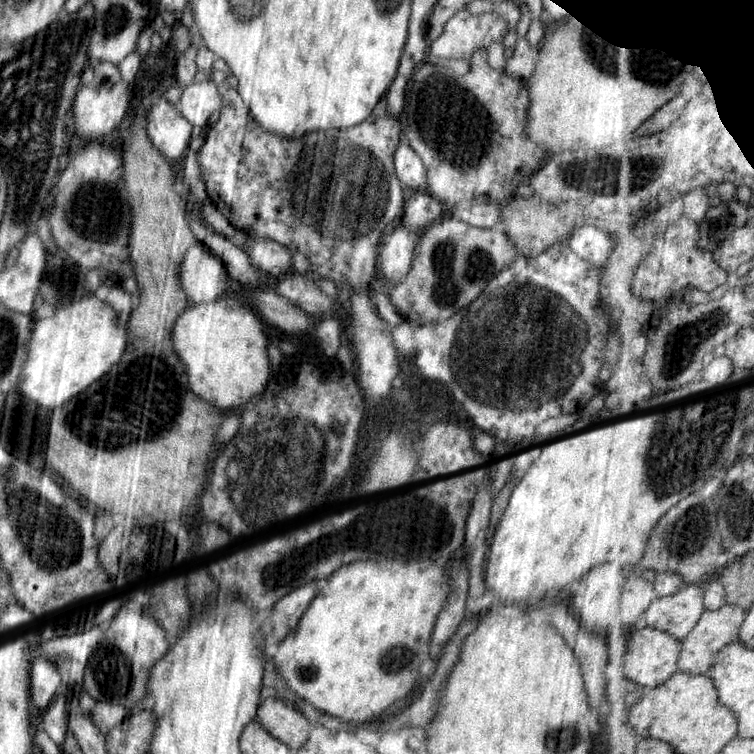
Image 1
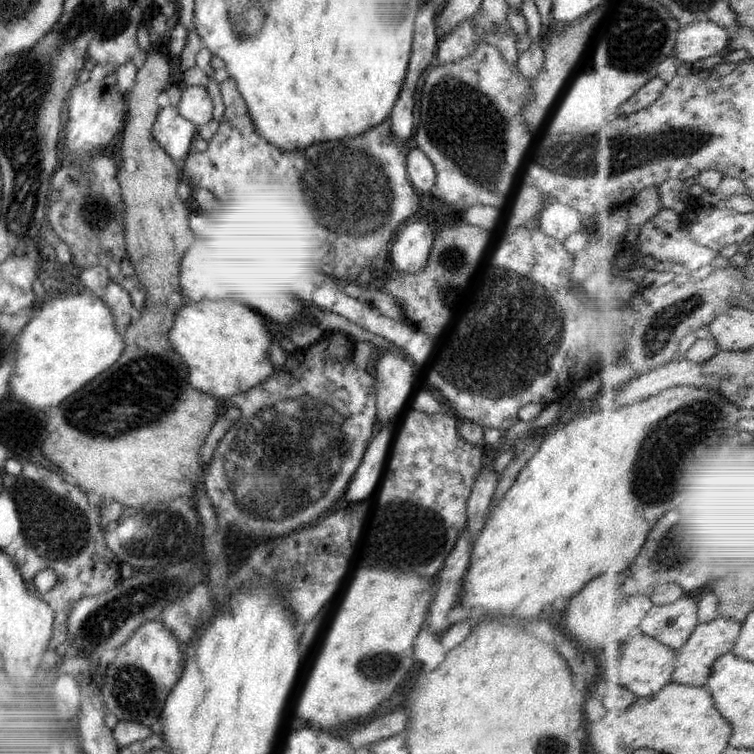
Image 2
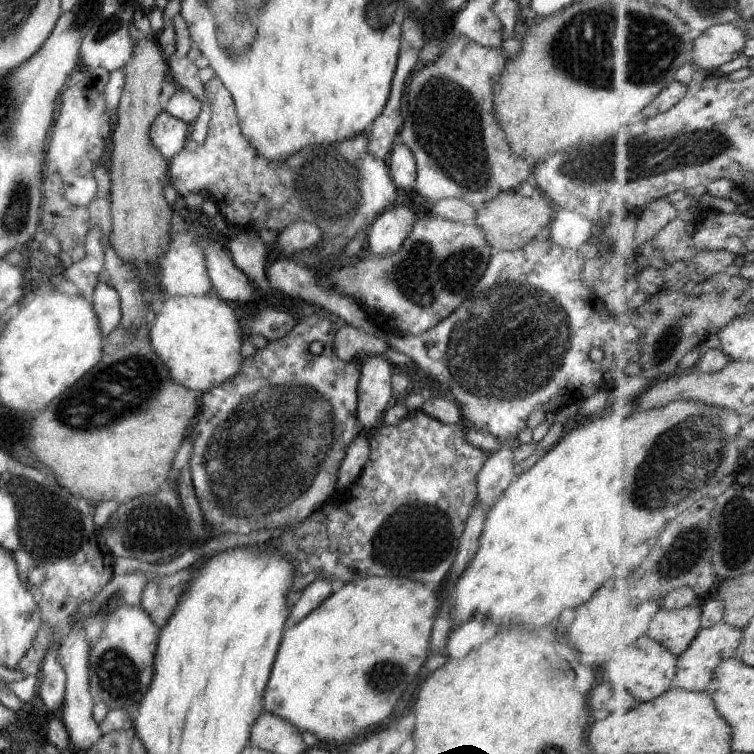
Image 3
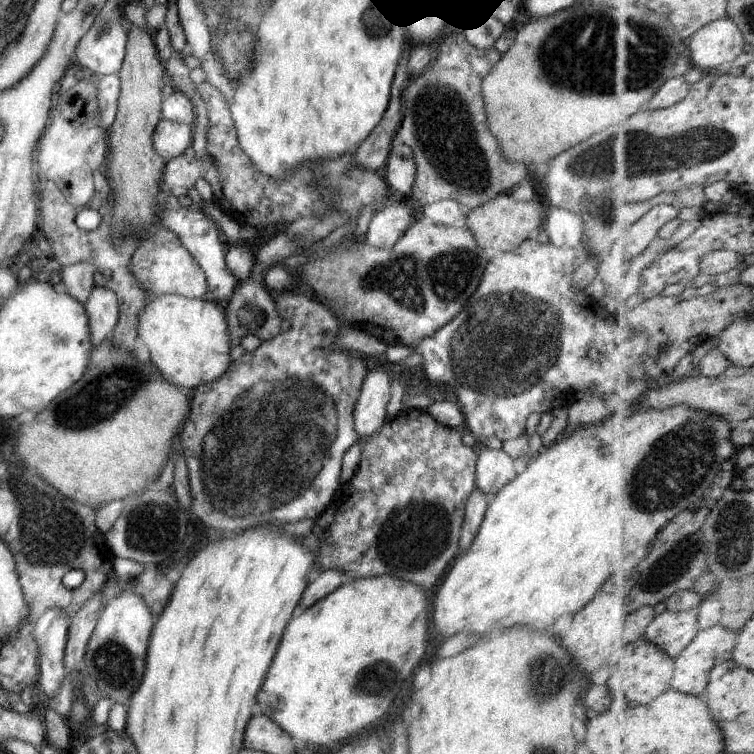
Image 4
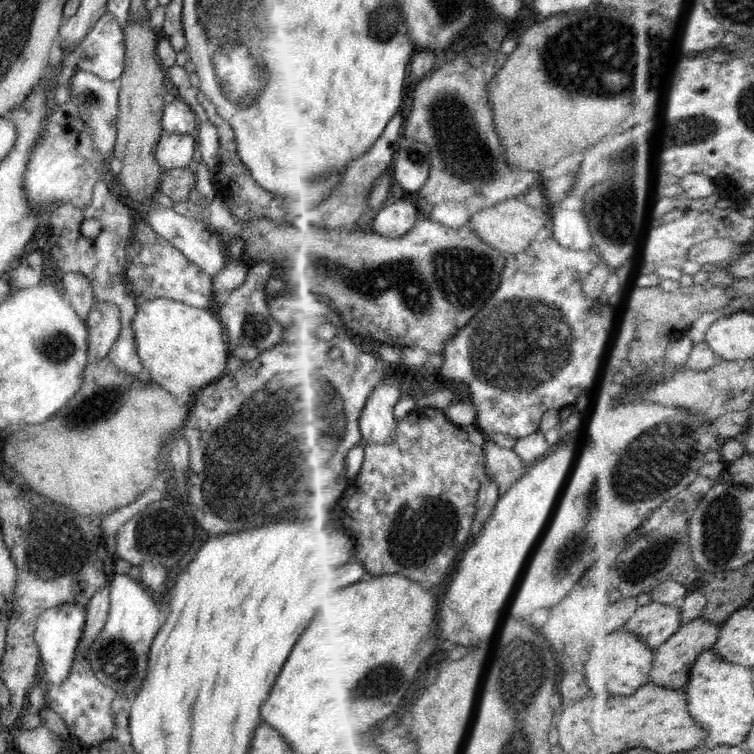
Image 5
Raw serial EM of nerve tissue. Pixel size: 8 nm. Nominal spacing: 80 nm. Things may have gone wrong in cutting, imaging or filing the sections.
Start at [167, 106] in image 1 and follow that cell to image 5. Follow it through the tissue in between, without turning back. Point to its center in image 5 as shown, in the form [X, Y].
[173, 151]

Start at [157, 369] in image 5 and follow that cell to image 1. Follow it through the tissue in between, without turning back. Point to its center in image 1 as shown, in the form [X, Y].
[223, 345]

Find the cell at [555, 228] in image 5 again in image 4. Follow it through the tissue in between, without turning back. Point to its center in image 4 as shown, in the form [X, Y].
[565, 228]

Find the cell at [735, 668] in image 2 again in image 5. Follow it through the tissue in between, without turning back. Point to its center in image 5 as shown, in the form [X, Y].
[723, 696]

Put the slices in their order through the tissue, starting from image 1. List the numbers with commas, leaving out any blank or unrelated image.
1, 2, 3, 4, 5

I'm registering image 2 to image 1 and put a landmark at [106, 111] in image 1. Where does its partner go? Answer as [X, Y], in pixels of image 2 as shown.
[108, 108]

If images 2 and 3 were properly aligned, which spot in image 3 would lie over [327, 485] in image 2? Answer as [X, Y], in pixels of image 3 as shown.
[310, 477]

